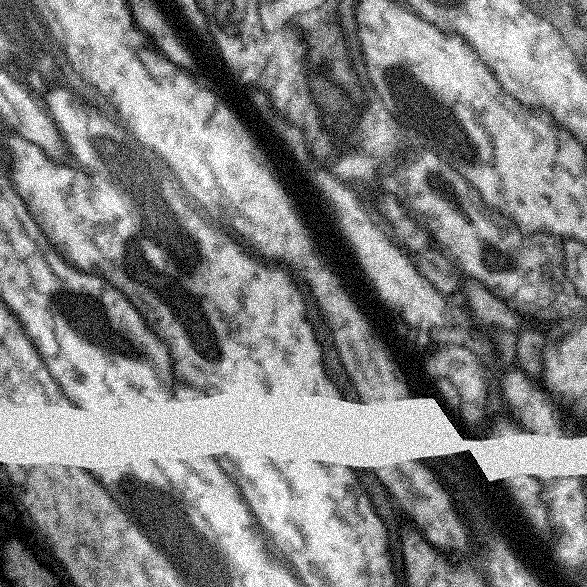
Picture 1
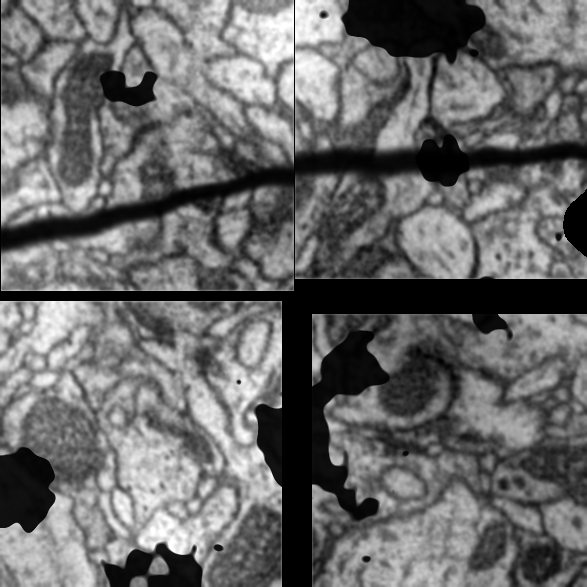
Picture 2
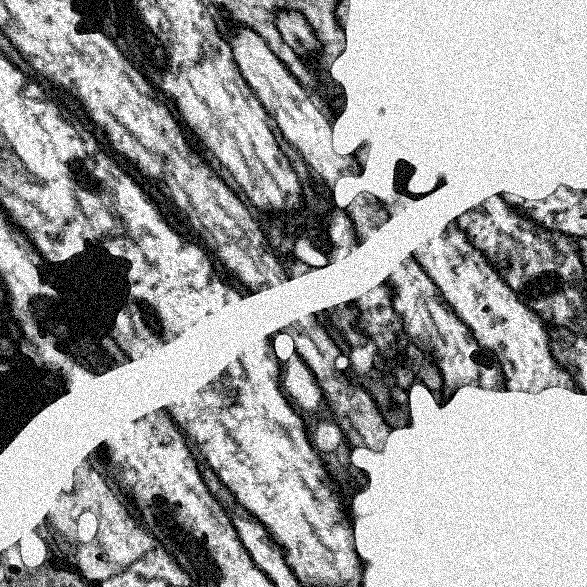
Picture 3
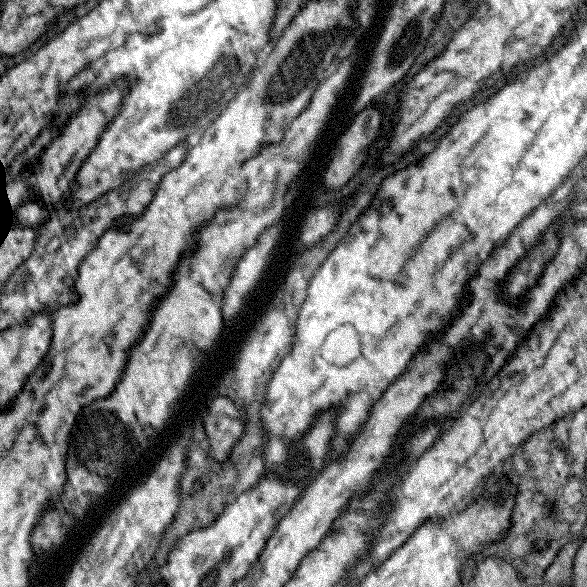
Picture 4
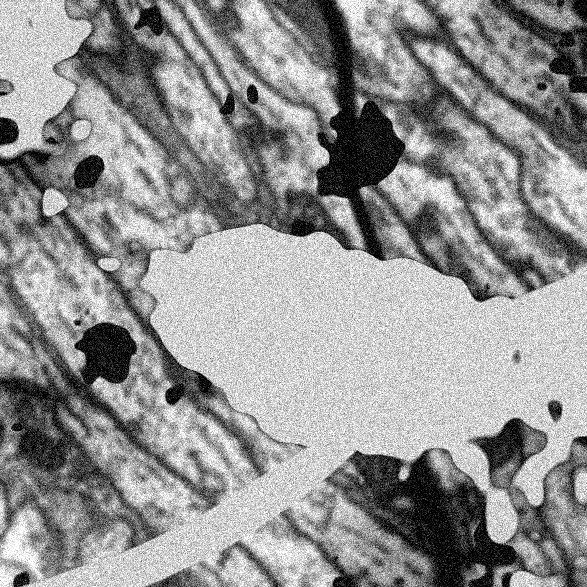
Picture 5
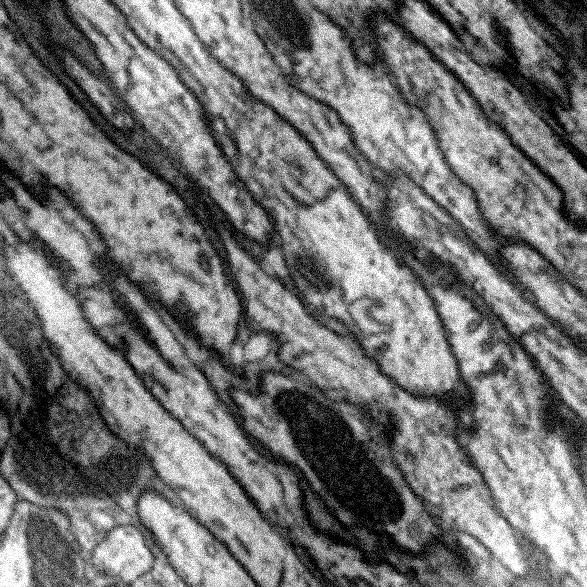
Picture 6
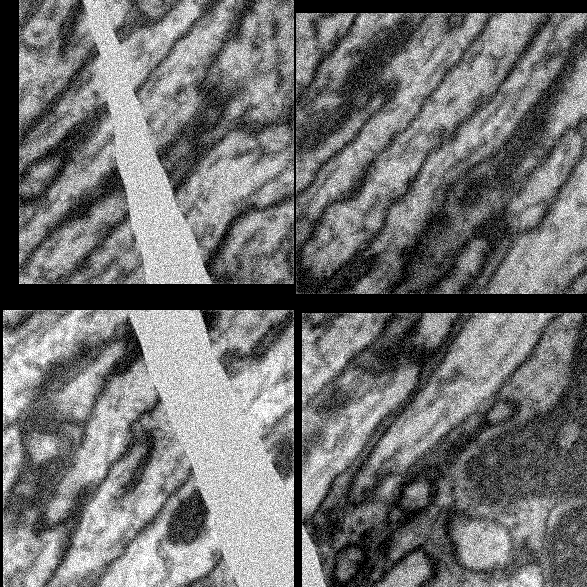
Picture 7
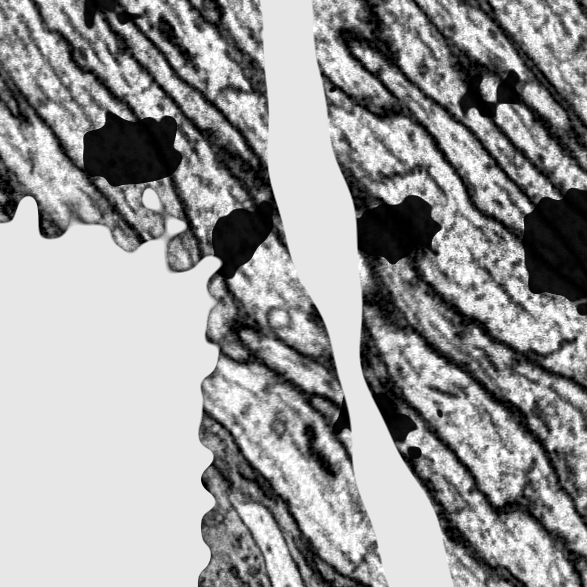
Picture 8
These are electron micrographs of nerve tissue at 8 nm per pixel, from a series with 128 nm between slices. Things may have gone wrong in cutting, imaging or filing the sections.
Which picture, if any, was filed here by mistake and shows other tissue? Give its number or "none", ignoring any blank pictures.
2

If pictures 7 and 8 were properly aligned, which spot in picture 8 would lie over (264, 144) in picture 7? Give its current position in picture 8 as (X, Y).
(394, 154)

